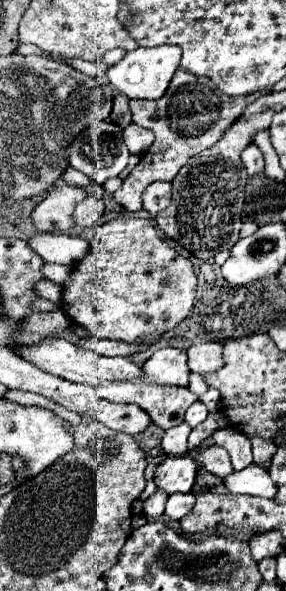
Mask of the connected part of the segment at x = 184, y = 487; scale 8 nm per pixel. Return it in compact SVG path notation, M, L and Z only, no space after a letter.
M190 455L166 457L154 473L154 483L160 491L172 493L190 493L196 477L196 463Z

